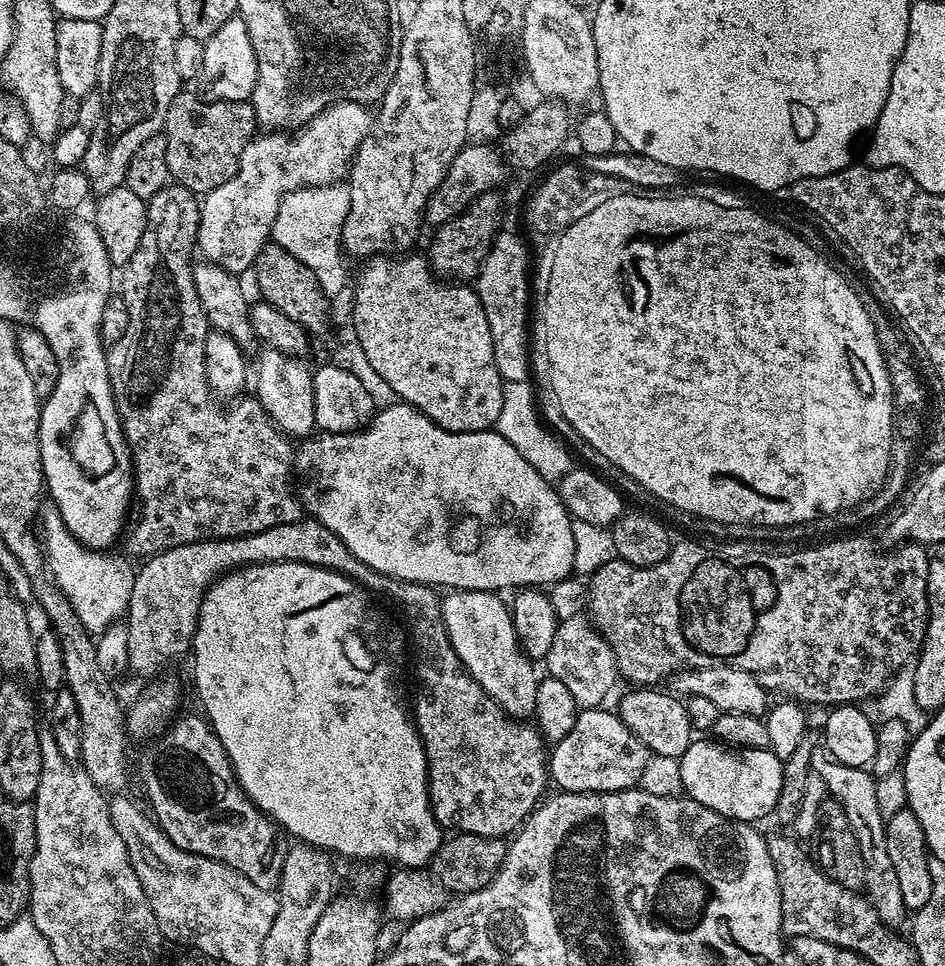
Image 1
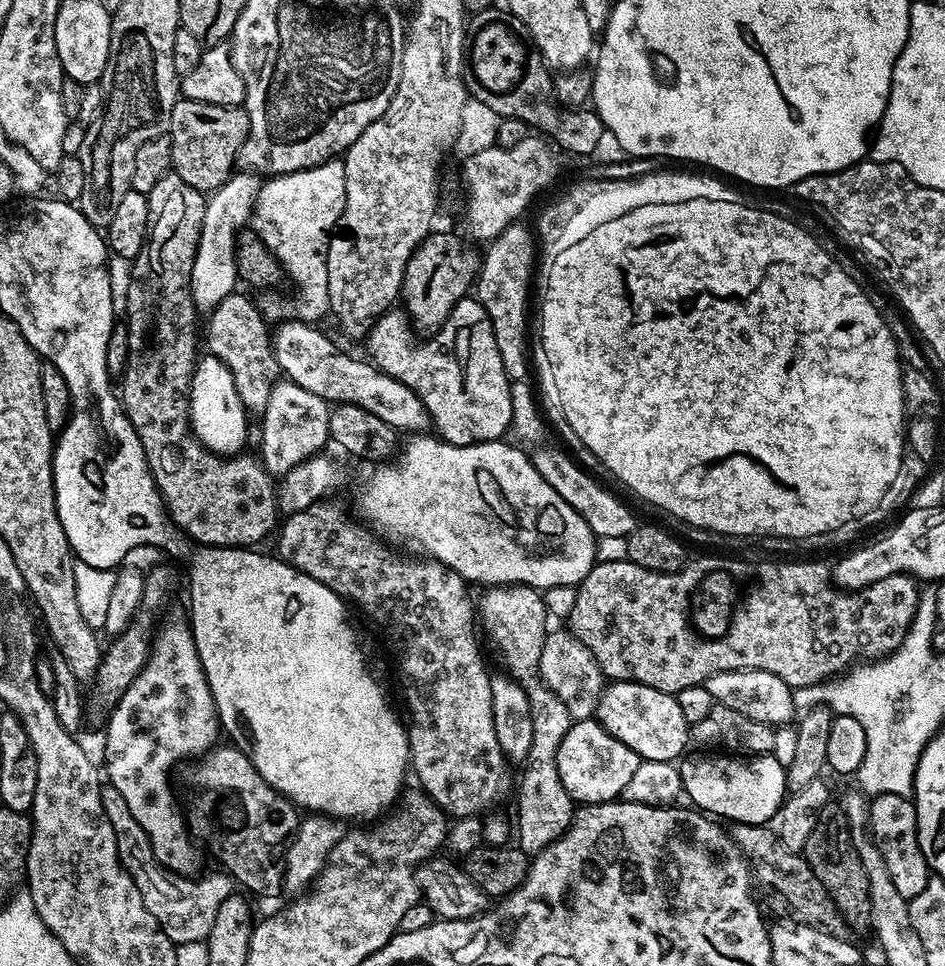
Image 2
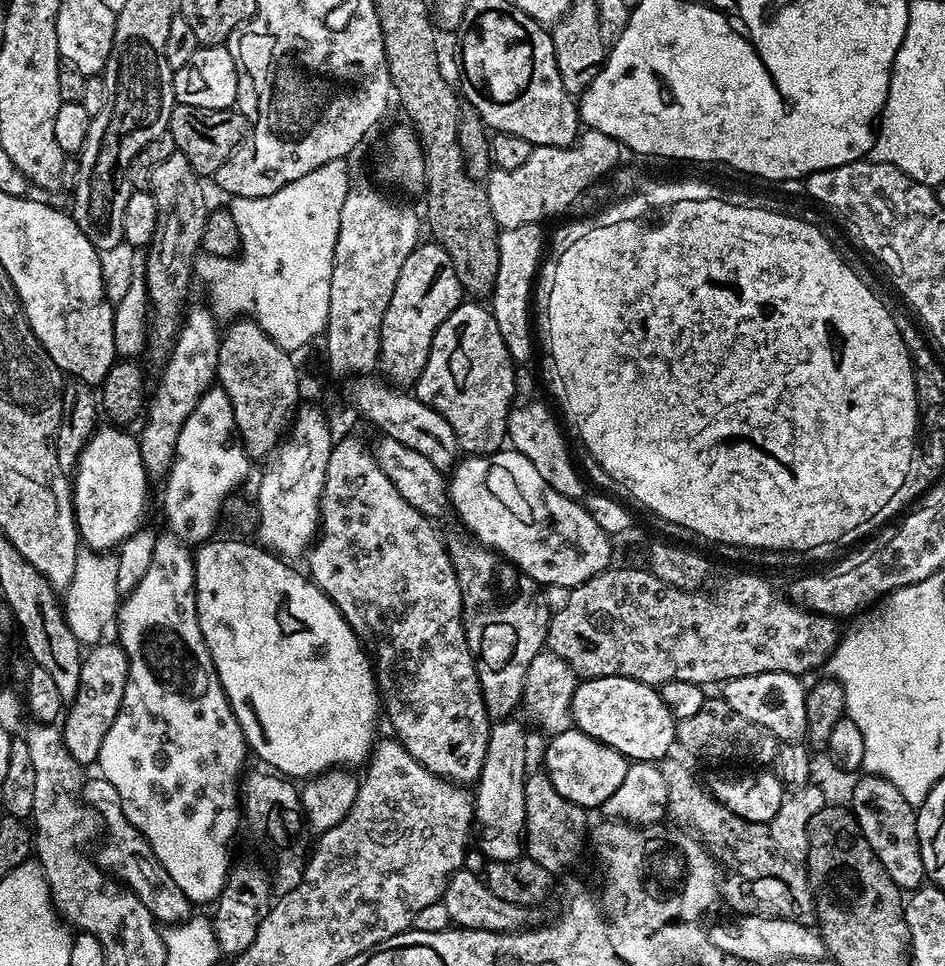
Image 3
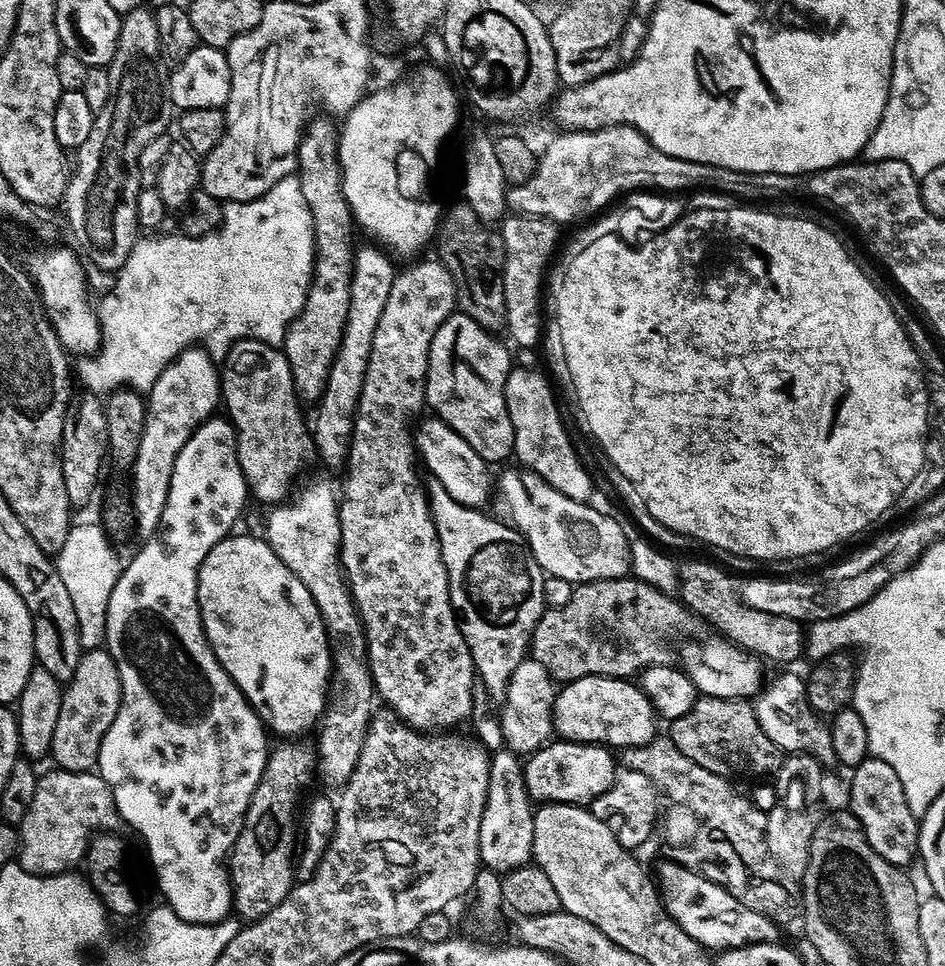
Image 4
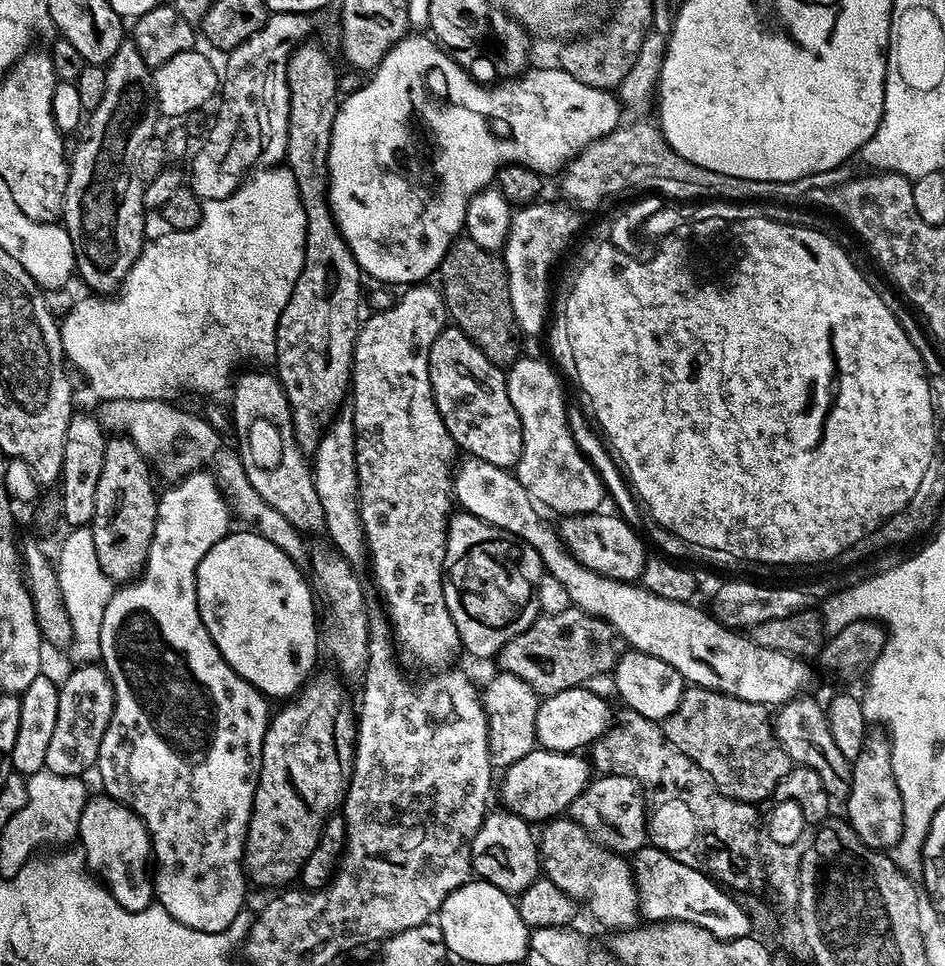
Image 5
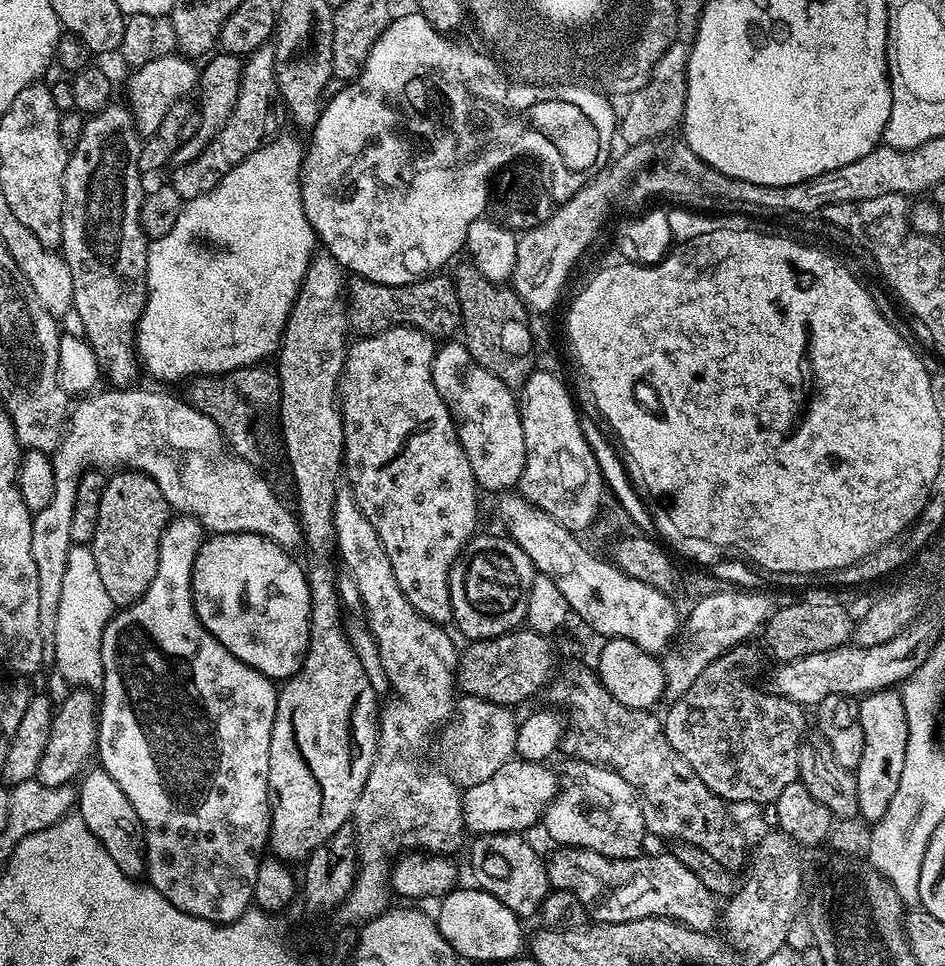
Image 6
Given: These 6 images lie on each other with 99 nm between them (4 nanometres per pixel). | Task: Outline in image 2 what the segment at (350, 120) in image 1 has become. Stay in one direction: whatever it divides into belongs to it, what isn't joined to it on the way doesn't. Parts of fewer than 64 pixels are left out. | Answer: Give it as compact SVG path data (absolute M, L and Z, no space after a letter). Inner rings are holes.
M240 170L207 197L202 218L202 234L192 271L192 297L196 303L197 313L211 312L218 302L222 302L222 298L233 295L237 291L236 245L238 237L251 221L252 210L256 207L256 195L260 192L261 183L259 175Z

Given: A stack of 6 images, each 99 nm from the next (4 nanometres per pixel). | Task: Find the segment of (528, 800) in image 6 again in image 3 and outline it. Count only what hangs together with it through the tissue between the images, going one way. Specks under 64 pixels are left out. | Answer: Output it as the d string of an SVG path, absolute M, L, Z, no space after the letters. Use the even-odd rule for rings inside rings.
M573 726L547 741L548 749L544 752L544 768L548 771L548 780L561 801L585 810L599 809L622 786L626 770L630 763L628 757L590 738L579 728Z

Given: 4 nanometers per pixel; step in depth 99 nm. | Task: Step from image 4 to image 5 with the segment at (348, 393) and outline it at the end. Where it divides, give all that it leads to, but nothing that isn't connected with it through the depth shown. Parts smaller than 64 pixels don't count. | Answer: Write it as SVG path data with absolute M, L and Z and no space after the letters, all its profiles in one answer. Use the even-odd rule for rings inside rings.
M345 406L340 413L332 419L332 425L324 431L314 453L312 477L314 478L314 490L318 490L318 502L322 502L322 514L324 515L323 531L328 532L331 547L335 548L348 563L360 566L360 563L369 559L368 540L364 537L364 527L360 517L360 483L358 482L358 458L356 457L356 431L352 421L352 409Z

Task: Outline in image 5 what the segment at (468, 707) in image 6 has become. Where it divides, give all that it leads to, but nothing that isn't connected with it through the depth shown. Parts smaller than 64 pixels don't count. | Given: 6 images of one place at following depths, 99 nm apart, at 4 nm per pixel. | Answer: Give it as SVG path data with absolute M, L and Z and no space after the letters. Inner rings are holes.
M497 671L496 677L482 688L484 713L488 716L488 749L497 769L509 768L518 758L526 758L536 747L534 720L538 718L541 697L522 678L509 672Z

